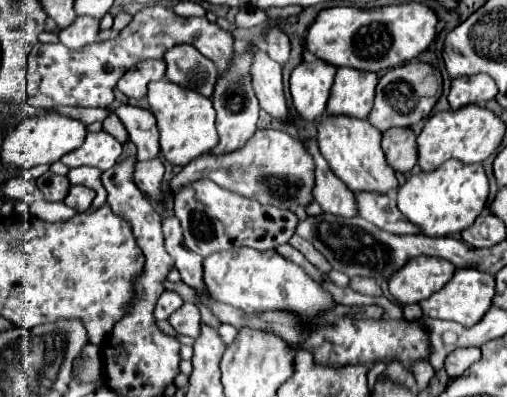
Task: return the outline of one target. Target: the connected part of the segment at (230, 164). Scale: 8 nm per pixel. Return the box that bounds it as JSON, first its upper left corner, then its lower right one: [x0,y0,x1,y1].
[169,129,313,209]

